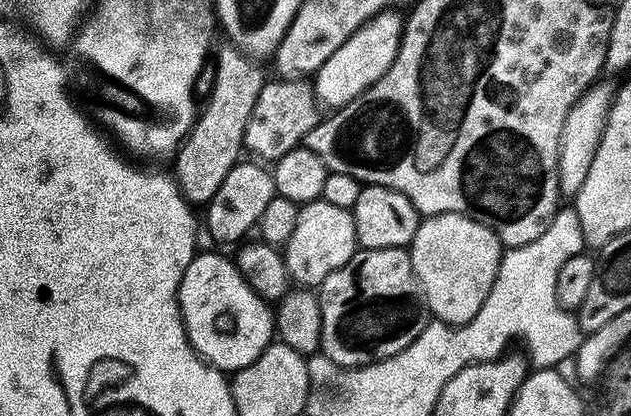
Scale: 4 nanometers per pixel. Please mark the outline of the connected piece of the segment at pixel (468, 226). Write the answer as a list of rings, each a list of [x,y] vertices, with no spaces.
[[[433,214],[420,221],[409,249],[428,311],[438,321],[448,324],[462,324],[475,317],[499,271],[501,243],[498,236],[482,222],[464,214]]]

